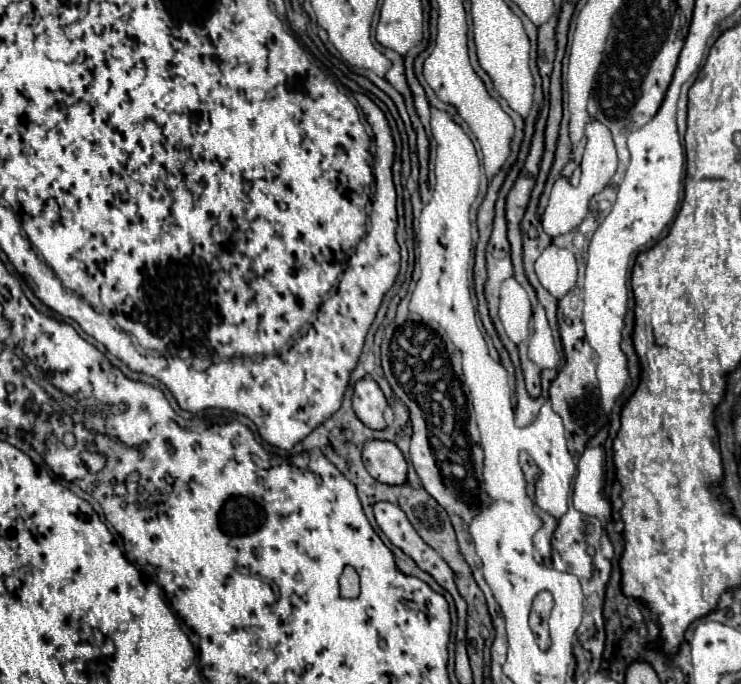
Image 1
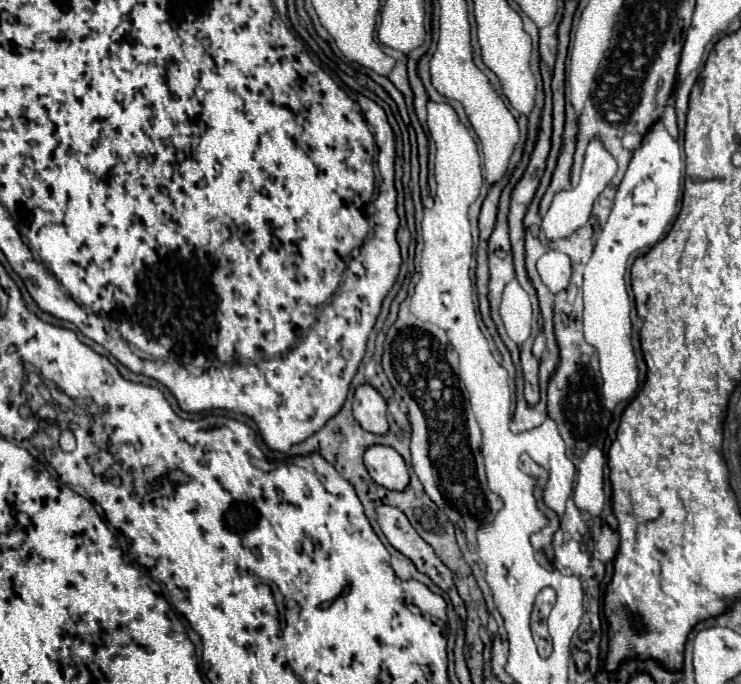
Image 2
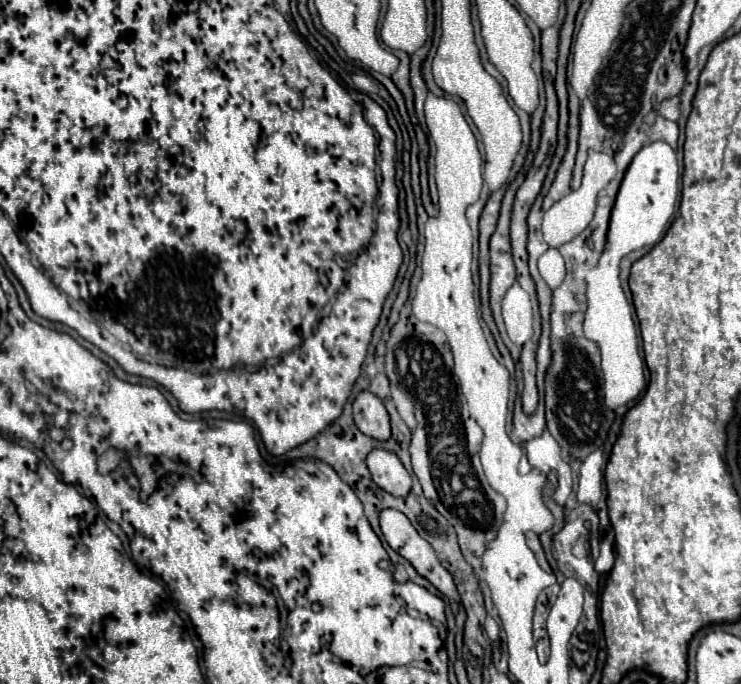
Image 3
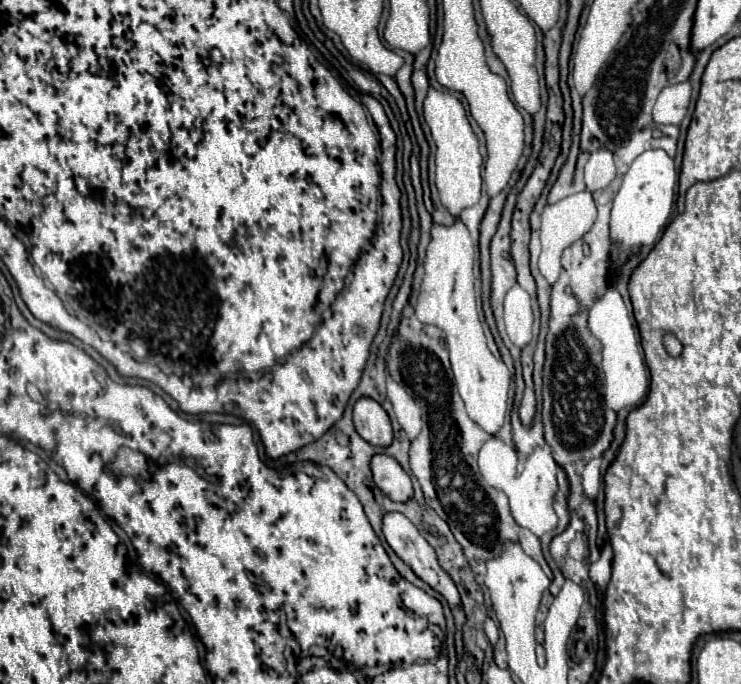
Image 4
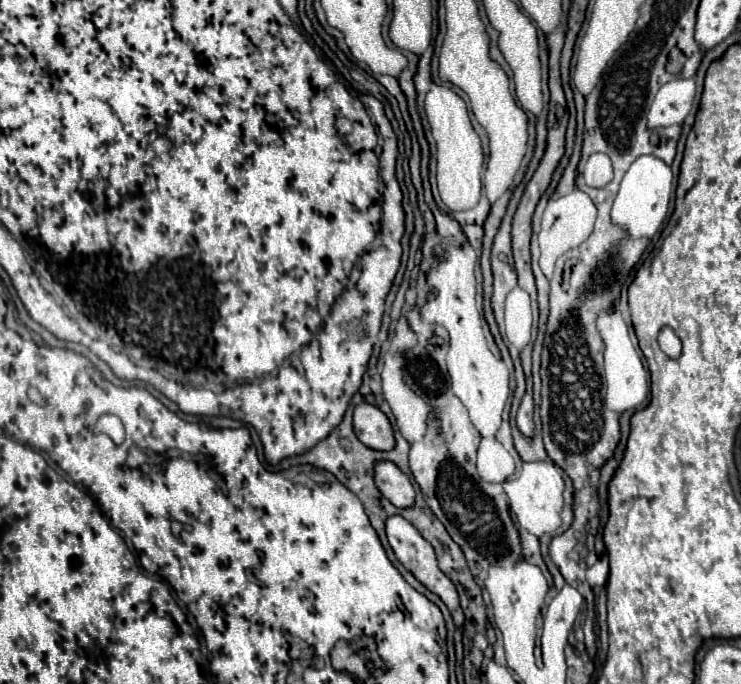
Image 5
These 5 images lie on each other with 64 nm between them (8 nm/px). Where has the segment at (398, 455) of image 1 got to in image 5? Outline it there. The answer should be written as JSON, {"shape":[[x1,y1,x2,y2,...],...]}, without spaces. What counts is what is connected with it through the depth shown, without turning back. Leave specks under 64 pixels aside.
{"shape":[[378,462,376,464,376,486,384,498,388,498,396,508,410,508,414,506,414,488,404,472,396,468,392,462]]}

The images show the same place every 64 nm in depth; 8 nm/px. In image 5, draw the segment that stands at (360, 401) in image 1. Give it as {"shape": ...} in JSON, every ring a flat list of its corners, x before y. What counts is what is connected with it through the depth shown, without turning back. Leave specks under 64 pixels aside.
{"shape":[[360,404,354,408,354,432,358,440,372,448,388,452,394,448,394,434,388,418,372,404]]}

